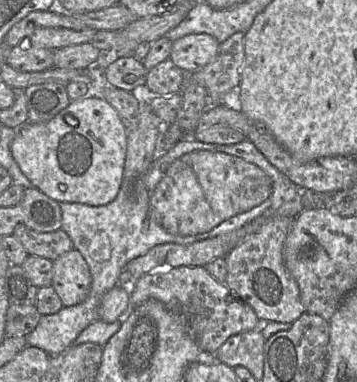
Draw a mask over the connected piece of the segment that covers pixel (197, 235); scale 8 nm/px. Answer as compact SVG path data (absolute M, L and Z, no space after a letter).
M184 138L176 143L168 151L159 153L153 160L150 168L147 172L138 178L135 182L125 181L123 172L123 182L119 190L117 197L110 203L102 206L90 206L81 203L60 203L60 209L62 213L62 226L61 229L64 230L70 237L74 248L79 251L87 262L90 273L92 276L92 284L90 288L89 295L87 298L74 306L63 307L55 314L42 315L36 327L26 336L27 346L34 346L42 349L50 356L54 356L62 353L71 345L78 345L86 342L95 343L100 346L105 346L109 339L121 328L122 321L115 322L105 322L98 318L99 307L103 296L110 291L112 288L118 285L119 278L127 263L135 258L145 255L153 247L164 244L164 243L175 243L188 245L197 241L202 241L205 239L213 238L233 230L236 230L245 224L249 223L256 217L263 214L266 210L270 208L277 208L285 202L294 199L300 192L300 190L308 190L300 188L295 185L286 175L281 173L276 167L274 167L266 157L257 149L257 147L248 139L244 141L233 144L233 145L219 145L219 144L207 144L197 141L192 138Z

